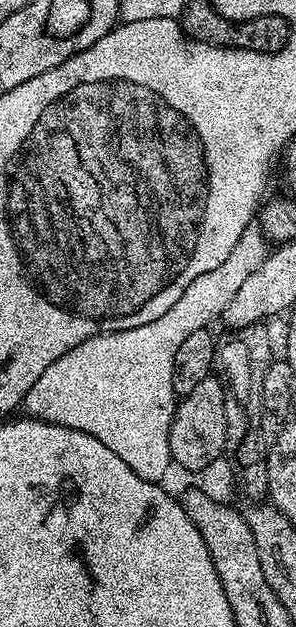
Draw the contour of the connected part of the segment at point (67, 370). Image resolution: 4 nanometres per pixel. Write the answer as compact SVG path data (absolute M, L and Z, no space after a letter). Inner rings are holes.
M252 225L241 233L237 245L229 252L229 258L217 265L217 269L209 269L209 273L201 273L181 297L157 317L157 321L149 321L149 325L141 325L134 329L120 331L104 331L101 335L94 335L91 339L81 341L77 349L69 349L65 357L53 361L41 377L37 377L33 389L25 393L22 410L30 418L45 419L49 423L56 423L69 429L77 429L81 433L89 433L89 437L97 437L101 445L113 449L137 477L154 483L162 480L167 470L172 470L173 460L169 449L169 429L175 416L177 396L173 385L173 361L177 357L177 349L184 343L189 333L210 328L214 319L218 320L223 311L237 297L237 289L248 280L267 259L269 254L269 240L263 233L262 227Z

